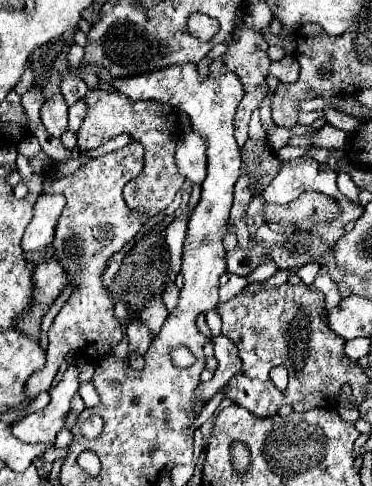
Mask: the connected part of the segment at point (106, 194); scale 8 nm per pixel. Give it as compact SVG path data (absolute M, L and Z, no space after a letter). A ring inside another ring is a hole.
M134 141L134 143L130 143L130 145L126 145L126 147L118 149L118 151L88 159L74 173L70 173L66 177L60 177L56 181L50 181L50 179L44 177L44 183L42 183L44 191L58 191L58 193L62 193L66 197L66 207L62 209L62 213L58 217L58 225L56 225L56 235L54 235L54 241L52 241L52 247L54 247L54 259L60 261L60 265L66 271L68 285L72 285L72 295L68 297L68 301L64 303L64 307L60 309L60 313L56 315L56 319L54 319L54 323L52 323L52 327L48 331L48 341L50 343L48 343L48 351L46 351L46 367L42 371L34 373L28 379L26 391L28 391L30 399L34 399L38 393L50 389L52 379L58 373L58 367L64 363L64 359L66 359L66 355L70 351L82 351L82 353L86 353L86 357L90 361L98 361L98 359L110 355L114 351L114 347L122 339L122 327L114 319L114 305L112 305L112 299L108 295L108 289L102 283L102 271L104 271L108 259L116 251L120 251L142 229L142 225L148 221L146 213L130 209L124 203L124 199L122 199L124 185L142 171L142 165L144 165L144 149L142 149L140 143Z

